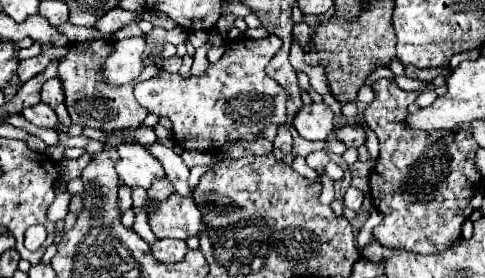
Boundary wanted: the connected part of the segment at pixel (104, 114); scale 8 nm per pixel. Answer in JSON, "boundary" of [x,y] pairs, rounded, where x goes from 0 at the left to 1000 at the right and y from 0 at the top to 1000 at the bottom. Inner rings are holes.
{"boundary":[[[214,140],[148,155],[140,198],[120,227],[120,277],[128,284],[128,313],[132,313],[132,342],[136,342],[136,385],[140,385],[140,406],[148,421],[148,442],[169,450],[169,457],[210,464],[219,478],[231,478],[239,464],[272,464],[272,457],[293,450],[305,399],[293,392],[293,378],[278,360],[276,309],[285,295],[322,273],[328,255],[324,237],[309,234],[299,241],[287,277],[264,306],[219,313],[202,284],[202,248],[206,248],[206,227],[214,227],[214,205],[227,191],[227,176],[231,176],[231,162]]]}

